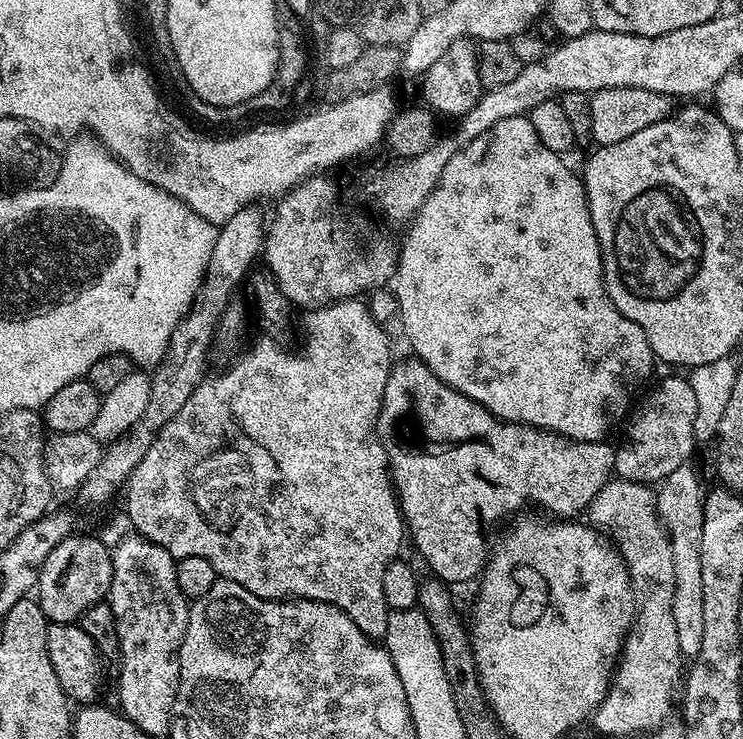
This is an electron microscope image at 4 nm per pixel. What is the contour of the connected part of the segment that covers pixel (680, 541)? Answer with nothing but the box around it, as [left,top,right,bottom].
[655,462,706,658]

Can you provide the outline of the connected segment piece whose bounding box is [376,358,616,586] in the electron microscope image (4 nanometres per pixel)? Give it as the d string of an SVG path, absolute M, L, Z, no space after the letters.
M409 358L409 360L400 360L397 359L395 363L393 363L392 367L388 369L388 377L386 378L386 390L382 394L382 398L380 399L380 417L376 419L376 435L380 437L380 441L382 442L382 446L386 450L386 458L388 459L388 471L392 478L392 486L396 494L396 502L400 505L400 515L403 516L404 522L407 528L407 531L410 533L410 544L413 544L414 547L420 551L420 556L422 559L428 563L428 568L433 577L437 580L443 580L445 584L449 586L455 586L455 584L464 584L467 580L475 581L477 577L483 573L484 565L488 562L488 557L490 555L490 540L488 544L488 531L491 530L492 527L495 526L499 520L504 520L508 515L511 514L515 508L524 508L527 504L537 504L540 508L545 508L547 515L552 518L576 518L576 516L585 511L588 505L591 504L592 499L598 494L598 490L602 490L602 486L607 484L610 477L613 475L613 468L615 466L615 454L616 448L613 445L608 445L608 442L601 442L599 440L571 440L570 438L566 438L565 436L559 436L556 432L551 432L550 430L546 430L545 428L535 428L534 426L530 426L529 424L509 424L505 421L499 420L497 416L494 414L490 414L484 407L482 407L478 402L474 402L470 398L466 398L466 394L462 394L458 390L454 390L450 386L446 386L446 382L442 382L435 374L430 370L430 366L426 366L421 362L421 360L415 358Z

